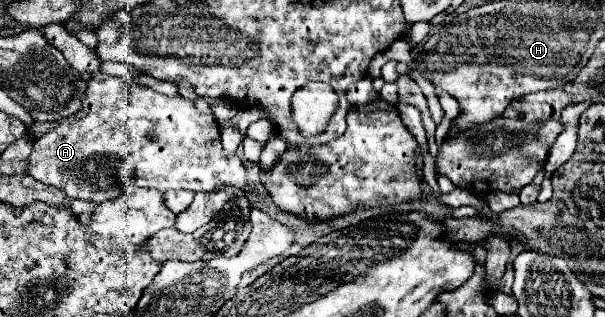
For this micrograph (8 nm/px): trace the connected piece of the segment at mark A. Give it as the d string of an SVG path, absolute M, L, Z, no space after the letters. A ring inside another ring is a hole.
M94 72L80 112L70 118L58 120L58 126L32 140L32 154L28 156L28 176L34 180L60 188L66 196L88 200L88 202L106 202L134 188L154 188L160 192L168 190L192 190L192 192L212 192L222 186L238 188L244 194L256 192L250 188L246 178L244 164L236 154L224 154L220 142L218 122L210 114L202 114L196 106L182 96L166 96L152 88L140 86L136 78L116 78L102 72Z

